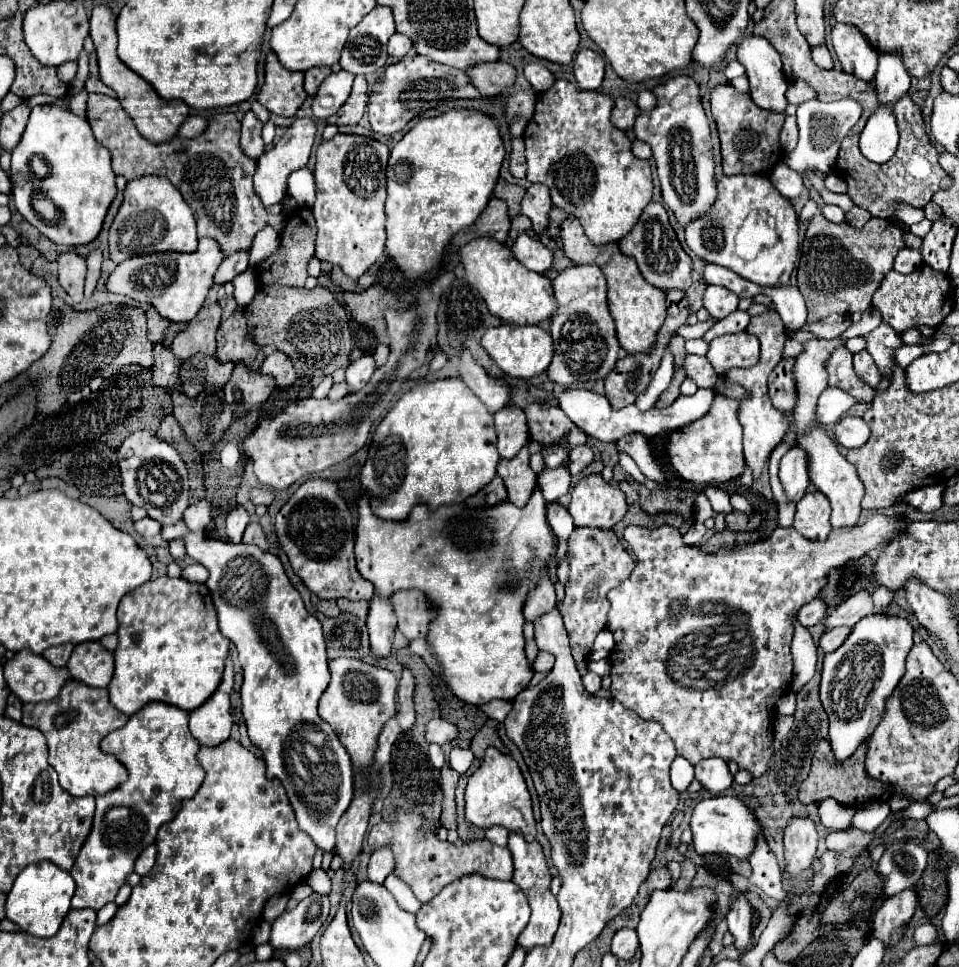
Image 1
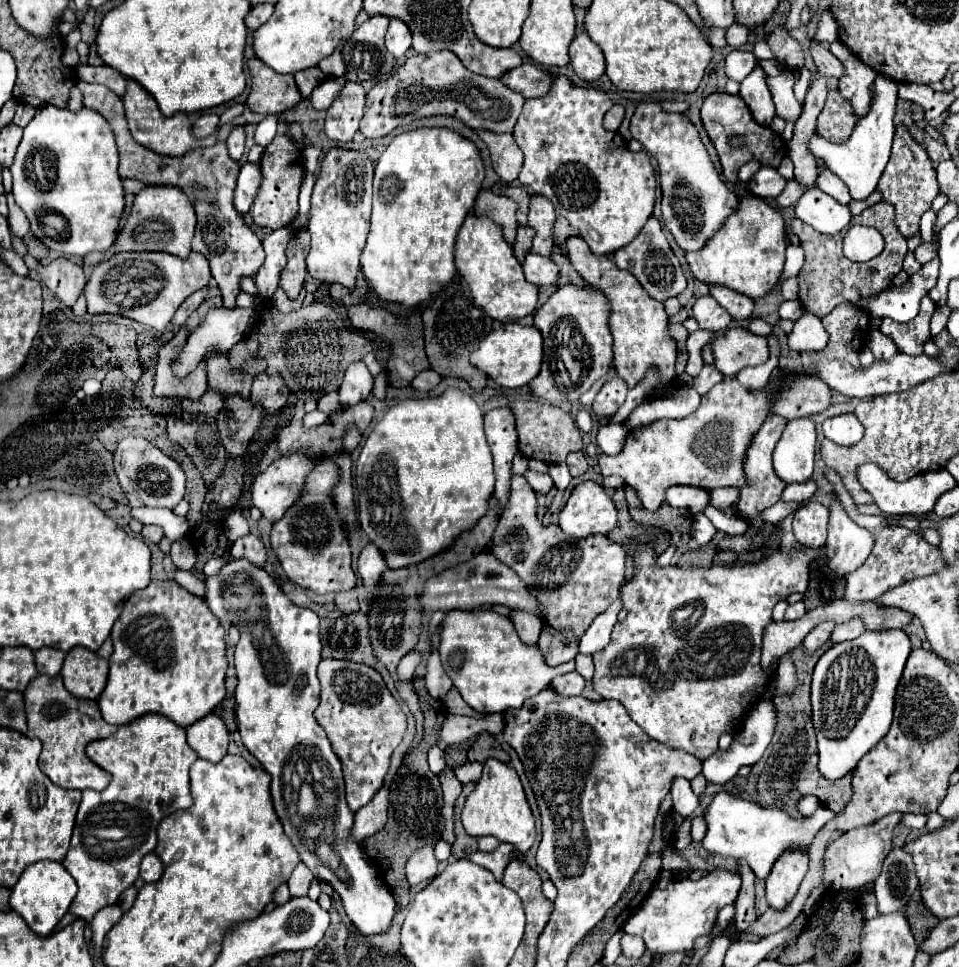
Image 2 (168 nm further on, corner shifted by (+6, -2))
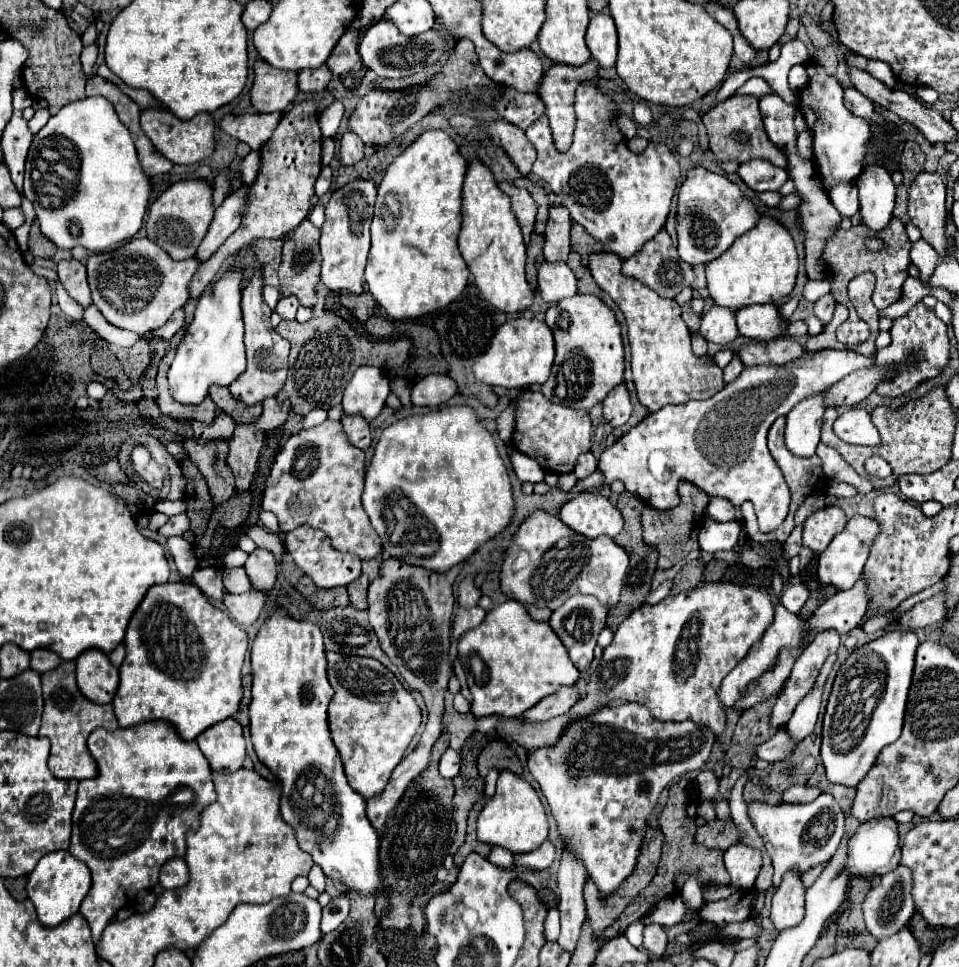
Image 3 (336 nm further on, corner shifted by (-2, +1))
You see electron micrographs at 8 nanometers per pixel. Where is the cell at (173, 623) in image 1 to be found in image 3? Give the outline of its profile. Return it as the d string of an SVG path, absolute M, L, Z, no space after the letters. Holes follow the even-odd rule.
M187 582L151 586L125 632L127 656L119 668L119 688L111 702L119 726L127 728L147 720L167 720L175 724L185 740L193 740L205 728L233 716L241 700L241 666L247 644L245 630L225 610L213 606L197 586Z

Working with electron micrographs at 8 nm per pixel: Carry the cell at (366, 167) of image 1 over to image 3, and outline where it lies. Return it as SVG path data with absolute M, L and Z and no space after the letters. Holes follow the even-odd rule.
M355 178L335 190L325 206L325 224L321 228L321 282L329 290L349 290L353 294L363 292L363 270L367 263L367 252L371 242L371 220L377 188L373 180Z

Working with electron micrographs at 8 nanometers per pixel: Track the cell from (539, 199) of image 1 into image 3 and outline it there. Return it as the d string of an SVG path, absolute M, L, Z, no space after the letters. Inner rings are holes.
M551 206L545 230L545 246L543 246L547 262L567 262L567 256L571 252L569 230L571 230L571 216L567 208Z

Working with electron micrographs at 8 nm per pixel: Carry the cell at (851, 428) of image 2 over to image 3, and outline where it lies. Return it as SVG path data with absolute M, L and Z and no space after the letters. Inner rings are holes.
M849 408L845 410L833 424L835 434L847 444L863 444L875 446L879 444L879 432L871 424L871 416L867 410Z

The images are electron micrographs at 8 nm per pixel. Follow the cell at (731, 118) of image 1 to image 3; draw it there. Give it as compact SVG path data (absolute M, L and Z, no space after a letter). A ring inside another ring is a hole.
M731 96L719 104L715 104L707 114L703 114L703 126L707 128L709 148L721 162L749 162L751 158L763 158L779 168L787 168L787 156L769 140L761 112L759 100L755 96Z

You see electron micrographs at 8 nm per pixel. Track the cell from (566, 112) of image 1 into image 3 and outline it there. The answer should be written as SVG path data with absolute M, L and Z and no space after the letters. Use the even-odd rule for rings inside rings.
M579 84L575 92L577 120L573 144L567 152L555 148L547 114L529 126L525 136L539 152L531 172L551 186L573 222L581 224L605 250L625 260L663 228L679 180L679 164L663 142L651 142L641 154L631 152L625 136L617 128L617 114L619 104L615 100L595 86Z

